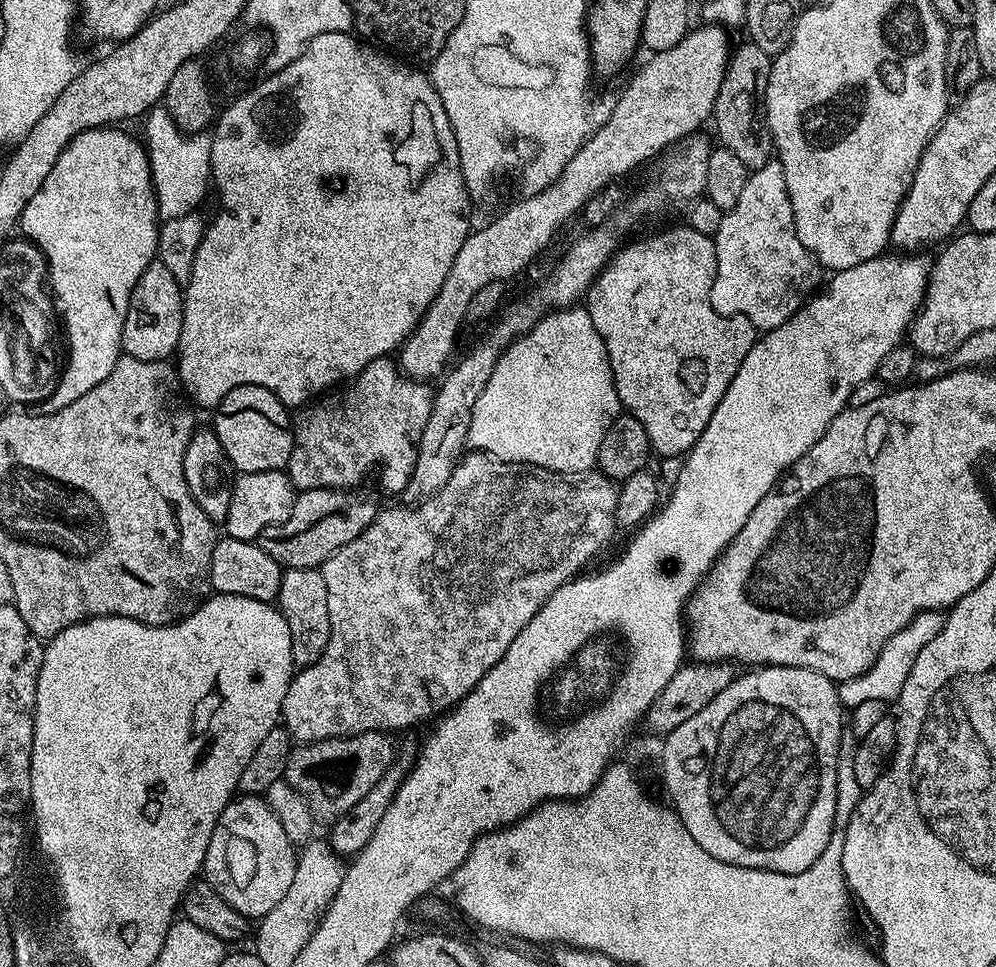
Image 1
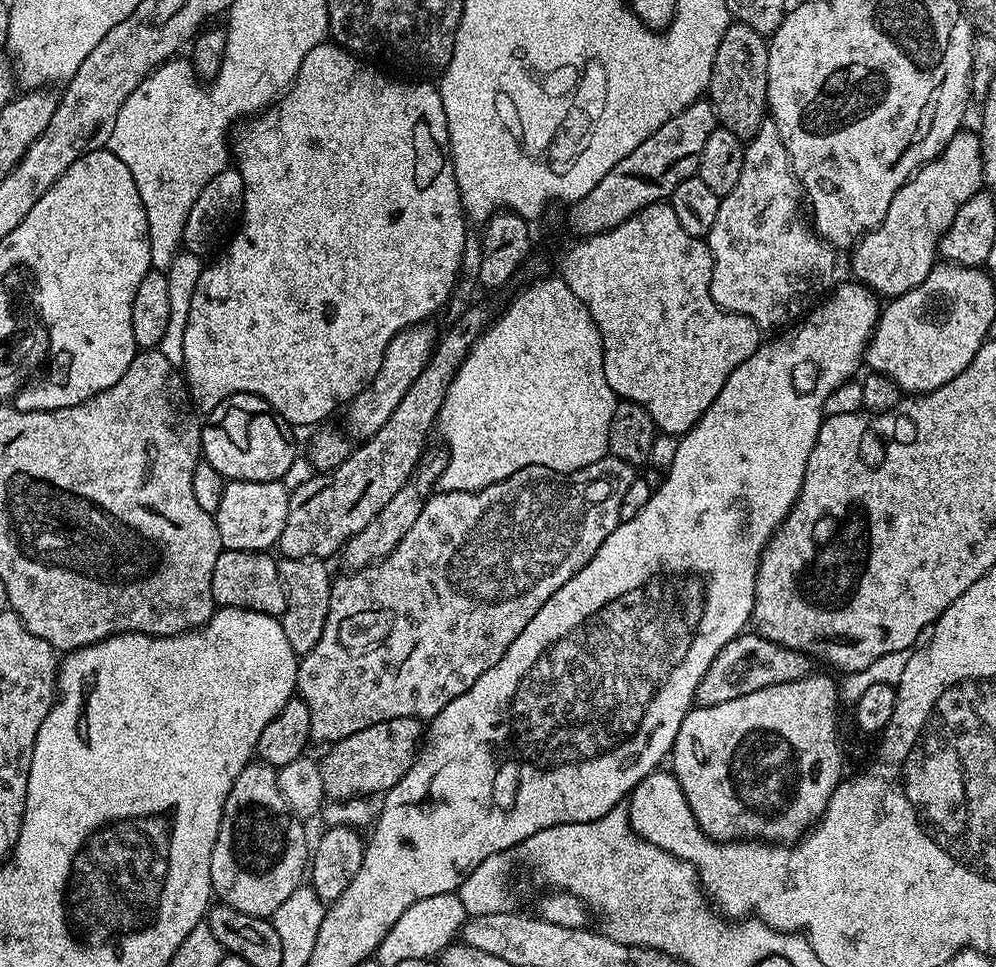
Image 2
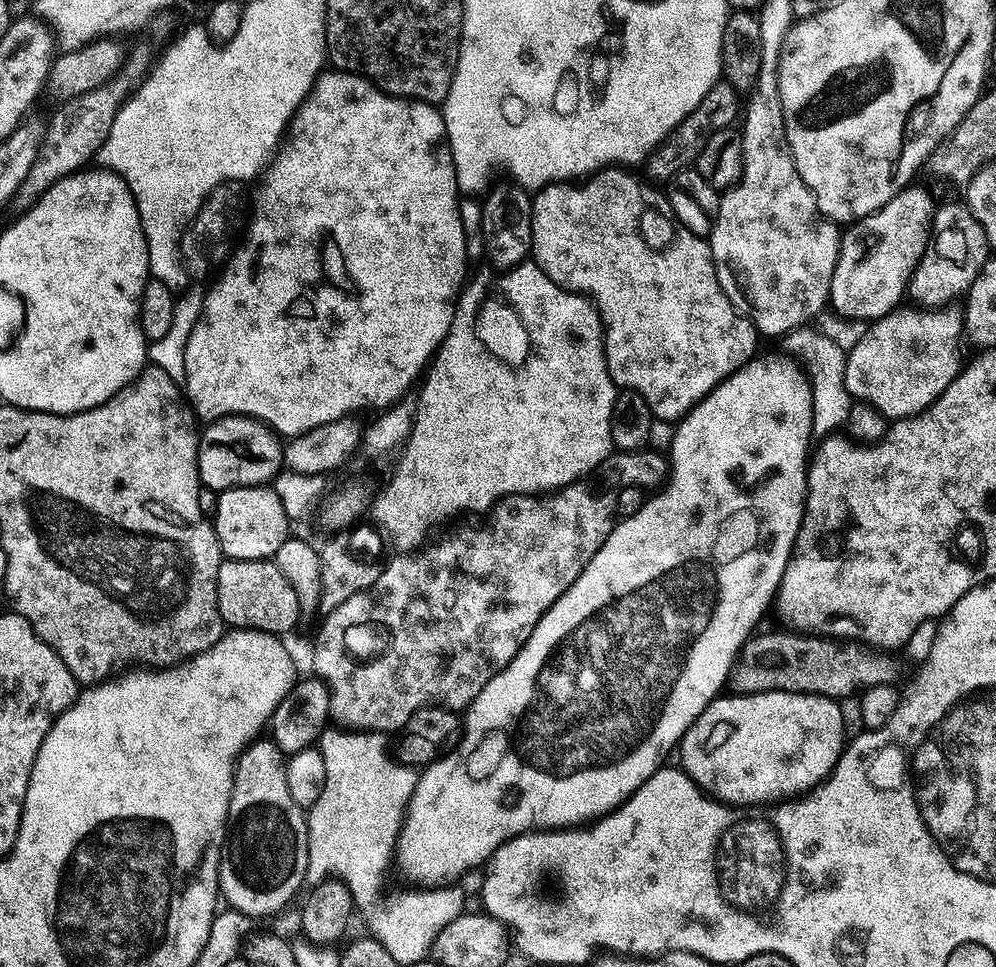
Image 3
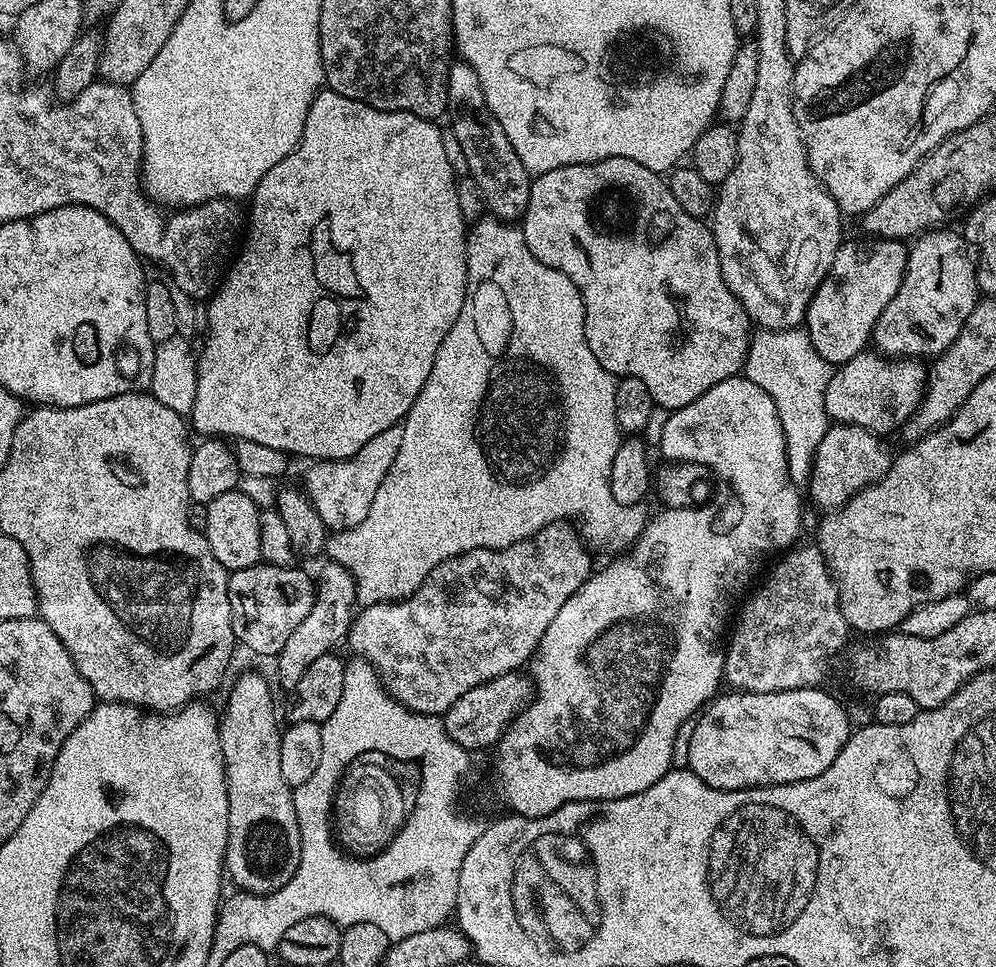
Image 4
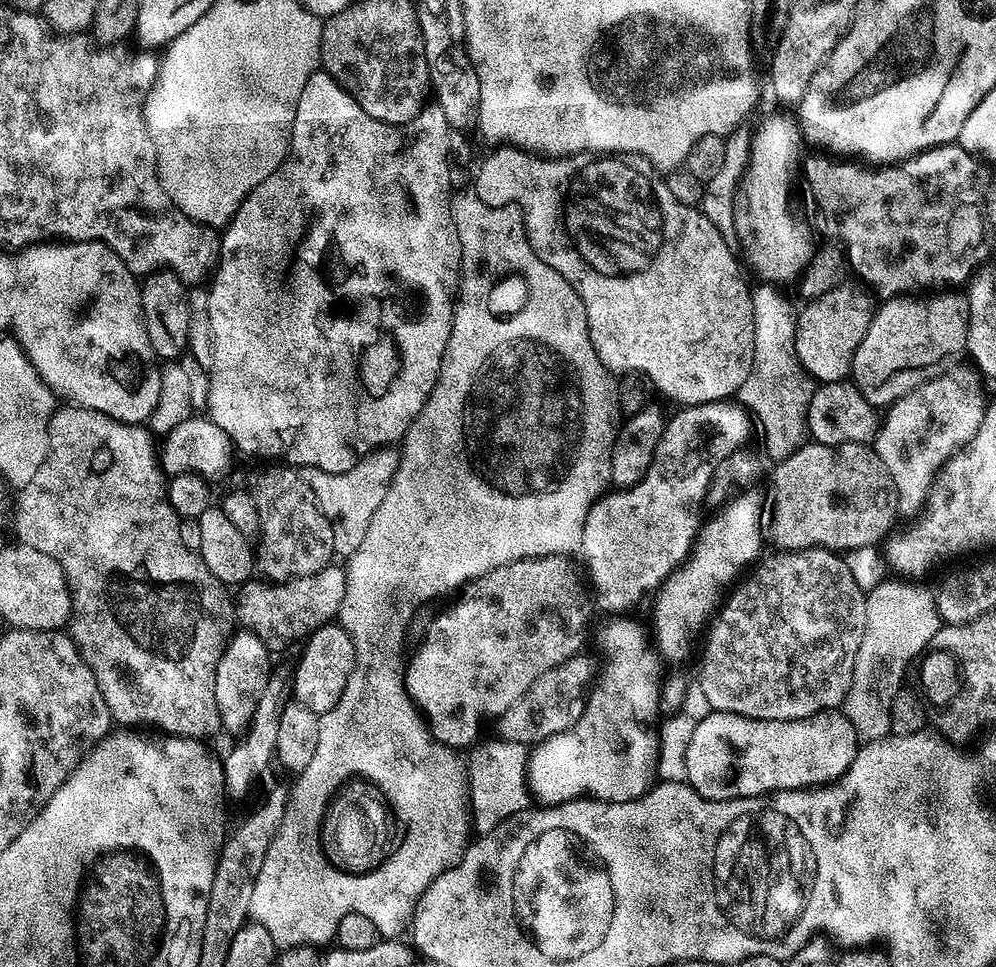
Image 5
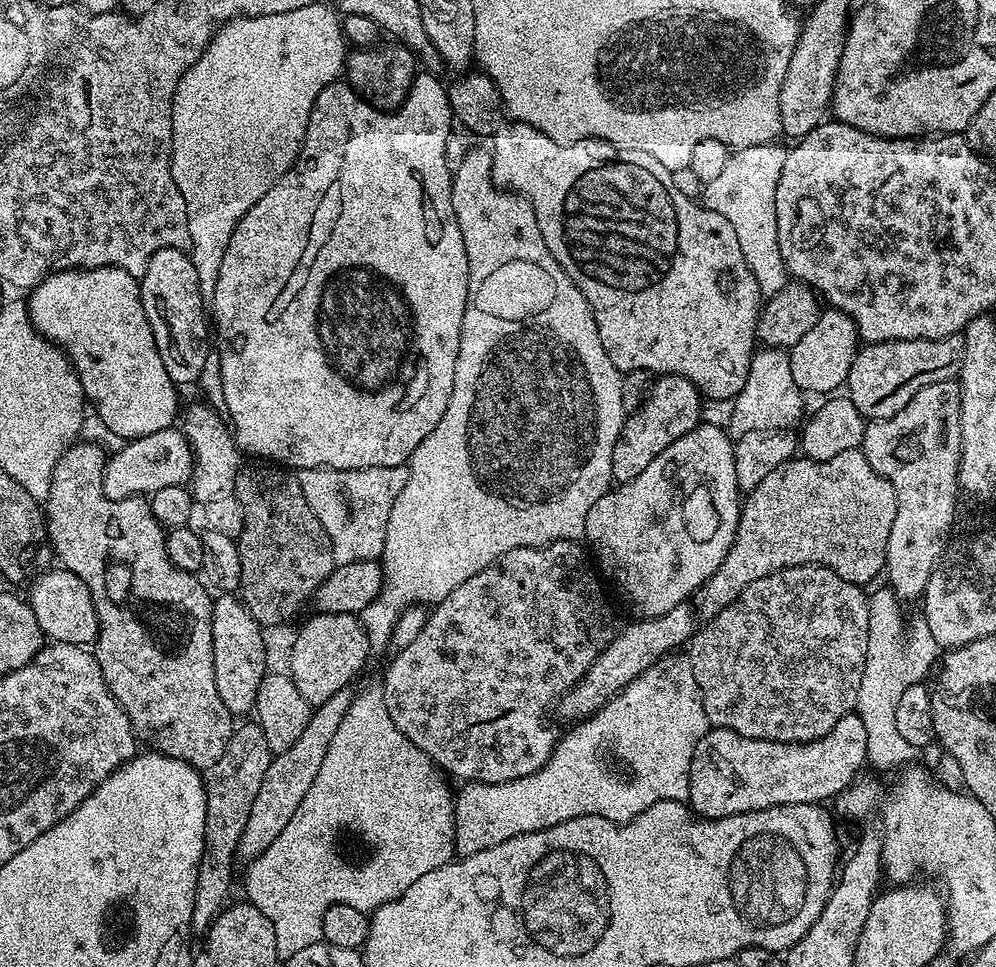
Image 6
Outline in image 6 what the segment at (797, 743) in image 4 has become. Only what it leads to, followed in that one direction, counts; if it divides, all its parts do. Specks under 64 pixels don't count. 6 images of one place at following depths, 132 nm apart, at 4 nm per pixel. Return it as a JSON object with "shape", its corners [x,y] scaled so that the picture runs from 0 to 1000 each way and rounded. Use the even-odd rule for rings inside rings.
{"shape":[[[858,738],[846,740],[828,761],[808,769],[749,763],[732,753],[712,752],[701,771],[697,771],[690,830],[700,844],[708,848],[720,848],[737,842],[769,838],[773,834],[831,829],[850,817],[855,808],[864,801],[863,793],[868,793],[869,784],[869,756],[865,745]]]}

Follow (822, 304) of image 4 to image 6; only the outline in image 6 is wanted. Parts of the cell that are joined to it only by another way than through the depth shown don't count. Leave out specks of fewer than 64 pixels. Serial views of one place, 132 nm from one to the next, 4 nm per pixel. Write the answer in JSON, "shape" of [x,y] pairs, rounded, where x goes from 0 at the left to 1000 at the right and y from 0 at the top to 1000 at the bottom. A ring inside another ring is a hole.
{"shape":[[[832,317],[824,322],[817,337],[813,337],[813,341],[805,350],[801,350],[801,354],[797,354],[797,358],[791,364],[793,387],[797,387],[797,395],[801,395],[803,404],[808,407],[838,406],[848,400],[855,371],[858,370],[860,363],[861,344],[858,333],[848,323]]]}

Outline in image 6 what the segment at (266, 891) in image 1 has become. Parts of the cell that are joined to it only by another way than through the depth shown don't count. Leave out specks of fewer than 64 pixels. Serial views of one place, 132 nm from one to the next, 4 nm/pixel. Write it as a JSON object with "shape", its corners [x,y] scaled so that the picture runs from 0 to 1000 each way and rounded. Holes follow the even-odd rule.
{"shape":[[[221,614],[213,622],[213,672],[215,709],[223,730],[234,738],[254,735],[257,715],[267,698],[265,692],[265,655],[259,642],[236,615]]]}

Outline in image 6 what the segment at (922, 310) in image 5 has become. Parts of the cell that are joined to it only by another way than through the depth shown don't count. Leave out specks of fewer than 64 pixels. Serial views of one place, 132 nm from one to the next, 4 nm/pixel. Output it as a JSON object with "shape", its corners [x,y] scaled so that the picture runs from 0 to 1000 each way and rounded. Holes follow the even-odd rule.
{"shape":[[[964,345],[945,352],[887,352],[885,356],[868,355],[855,371],[849,394],[849,408],[857,416],[868,435],[889,434],[902,428],[902,424],[906,424],[906,420],[910,420],[910,416],[914,416],[914,412],[926,403],[926,399],[963,390],[967,369],[968,350]]]}

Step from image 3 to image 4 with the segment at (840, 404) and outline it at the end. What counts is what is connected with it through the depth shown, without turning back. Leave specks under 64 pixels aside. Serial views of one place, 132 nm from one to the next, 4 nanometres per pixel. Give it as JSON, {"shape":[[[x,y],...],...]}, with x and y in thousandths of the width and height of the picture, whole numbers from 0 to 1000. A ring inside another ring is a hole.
{"shape":[[[806,338],[763,341],[751,353],[751,369],[745,387],[757,399],[765,399],[781,424],[785,449],[789,453],[791,489],[799,504],[810,506],[815,493],[817,474],[825,453],[829,453],[833,435],[829,428],[829,399],[833,399],[837,381],[817,362],[813,345]]]}

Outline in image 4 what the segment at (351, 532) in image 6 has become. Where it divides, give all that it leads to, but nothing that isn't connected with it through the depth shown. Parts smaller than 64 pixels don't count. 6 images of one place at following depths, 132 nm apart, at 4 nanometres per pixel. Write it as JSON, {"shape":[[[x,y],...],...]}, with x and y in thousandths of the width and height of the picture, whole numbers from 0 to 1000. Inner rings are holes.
{"shape":[[[401,438],[384,446],[371,457],[367,457],[366,461],[359,465],[359,469],[351,475],[319,476],[308,481],[309,493],[306,494],[304,504],[328,547],[351,547],[367,536],[380,504],[400,472],[400,461],[404,461],[404,445],[405,440]]]}

